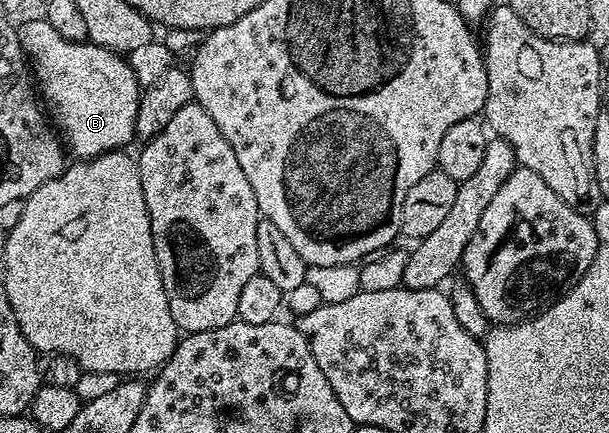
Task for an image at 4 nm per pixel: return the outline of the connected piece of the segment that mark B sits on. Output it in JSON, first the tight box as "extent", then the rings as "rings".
{"extent":[17,17,141,161],"rings":[[[43,17],[20,22],[17,30],[38,94],[66,150],[70,154],[72,151],[76,160],[86,161],[126,148],[126,143],[135,139],[141,90],[130,62],[122,54],[101,45],[65,41]]]}

